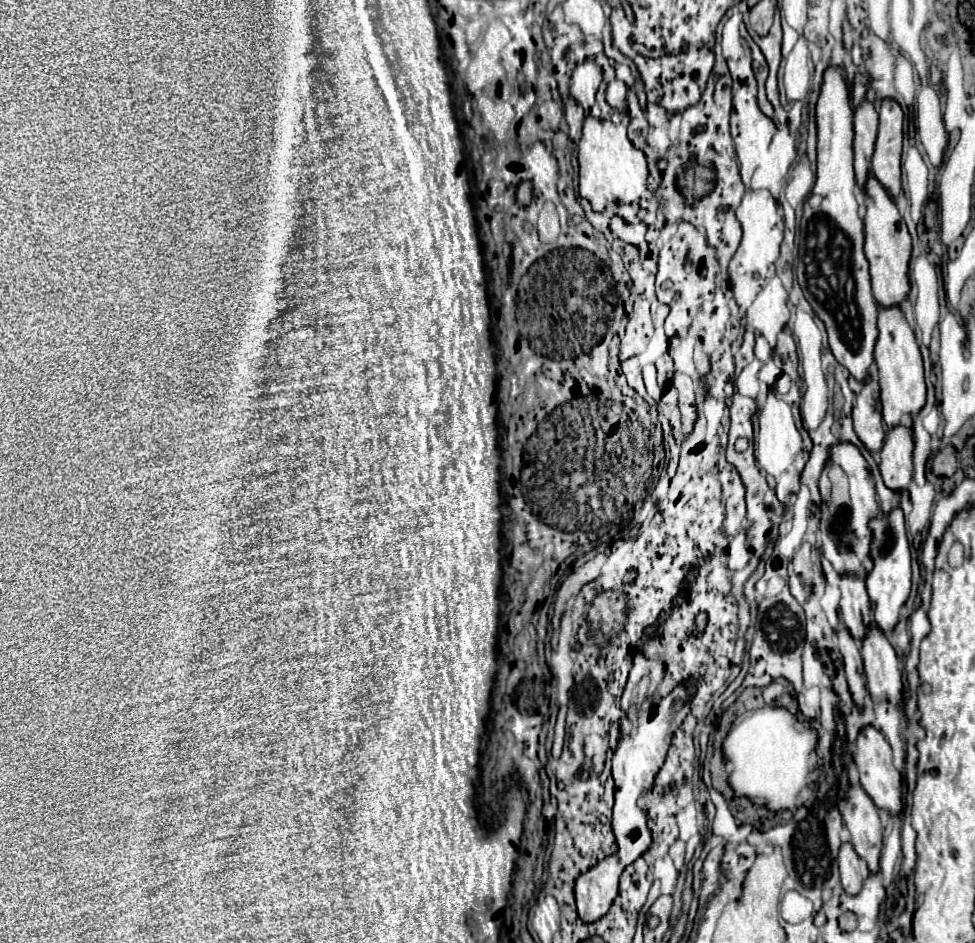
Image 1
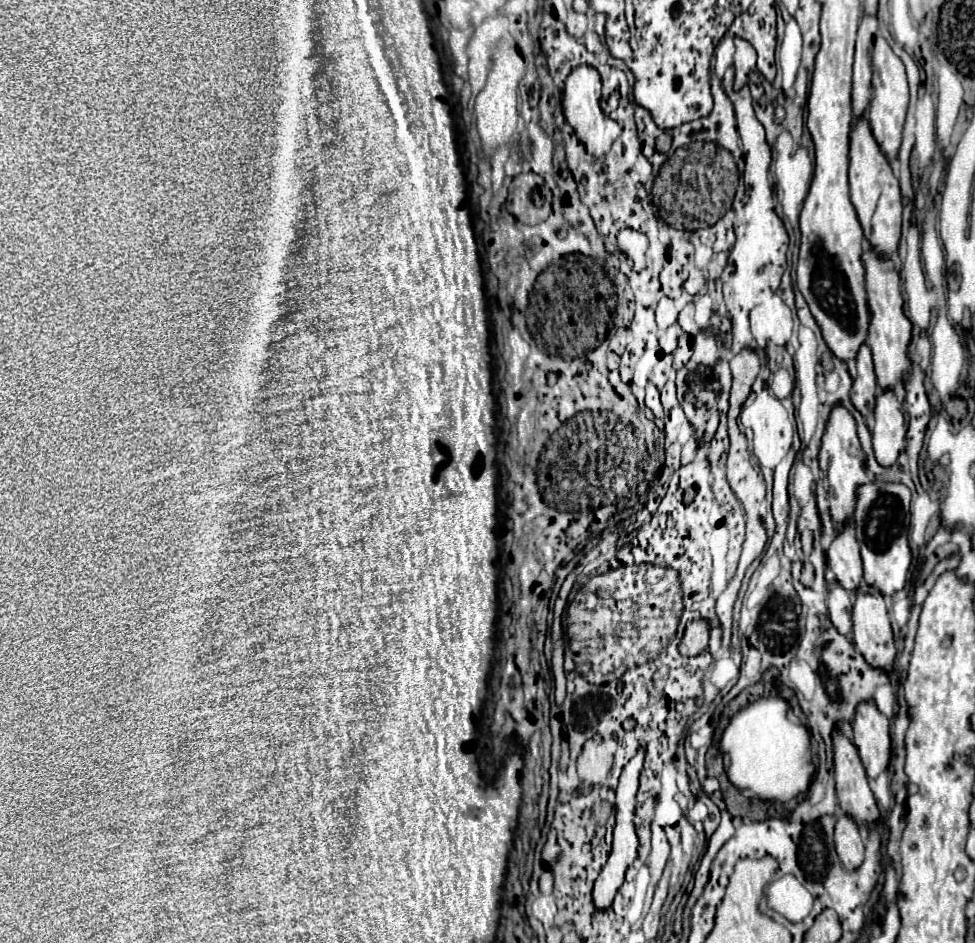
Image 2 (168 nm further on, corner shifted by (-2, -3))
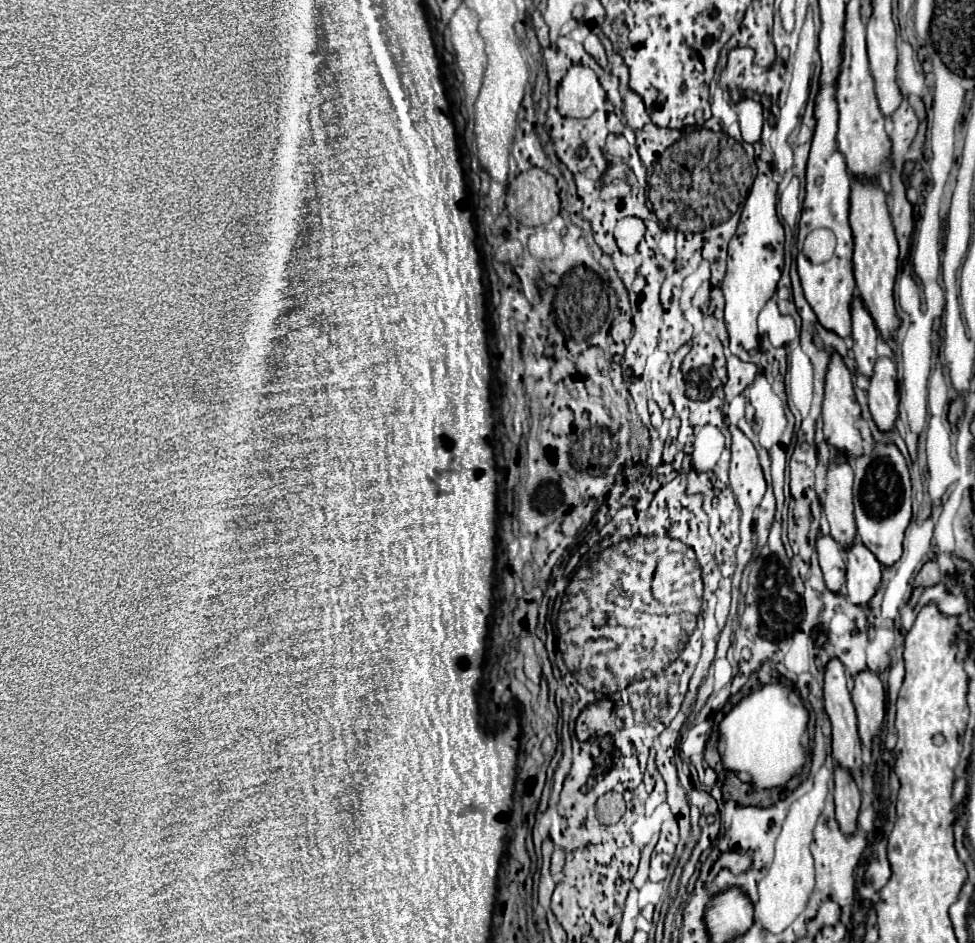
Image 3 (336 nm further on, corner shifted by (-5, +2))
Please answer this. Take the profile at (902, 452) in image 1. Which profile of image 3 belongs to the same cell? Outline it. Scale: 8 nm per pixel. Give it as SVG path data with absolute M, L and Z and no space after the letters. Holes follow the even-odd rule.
M882 358L874 366L868 388L868 404L872 418L880 432L890 432L898 420L898 382L896 364L890 358Z

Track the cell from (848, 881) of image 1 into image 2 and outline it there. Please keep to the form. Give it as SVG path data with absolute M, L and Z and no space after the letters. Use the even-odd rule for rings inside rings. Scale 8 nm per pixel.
M845 813L839 815L835 825L835 847L837 847L839 859L849 871L857 869L863 863L865 843L863 843L861 827L859 823L855 823L855 819L851 819Z

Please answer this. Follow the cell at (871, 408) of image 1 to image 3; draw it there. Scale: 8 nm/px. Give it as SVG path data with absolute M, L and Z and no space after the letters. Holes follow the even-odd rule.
M858 296L852 302L852 340L854 340L852 352L854 352L858 374L870 378L876 364L878 332L872 316L868 314L868 310L864 308Z

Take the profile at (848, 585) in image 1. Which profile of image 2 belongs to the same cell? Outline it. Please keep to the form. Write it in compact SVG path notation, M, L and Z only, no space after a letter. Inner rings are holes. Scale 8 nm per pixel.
M853 521L843 523L843 527L835 531L835 539L827 555L829 555L829 565L837 575L837 581L845 589L855 591L857 587L863 585L863 565L861 565L859 545L855 541Z

